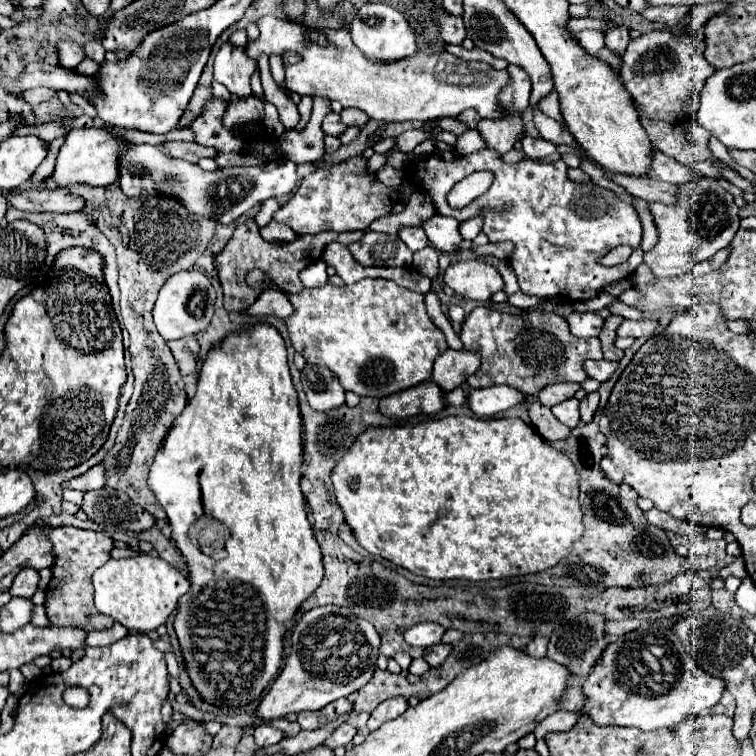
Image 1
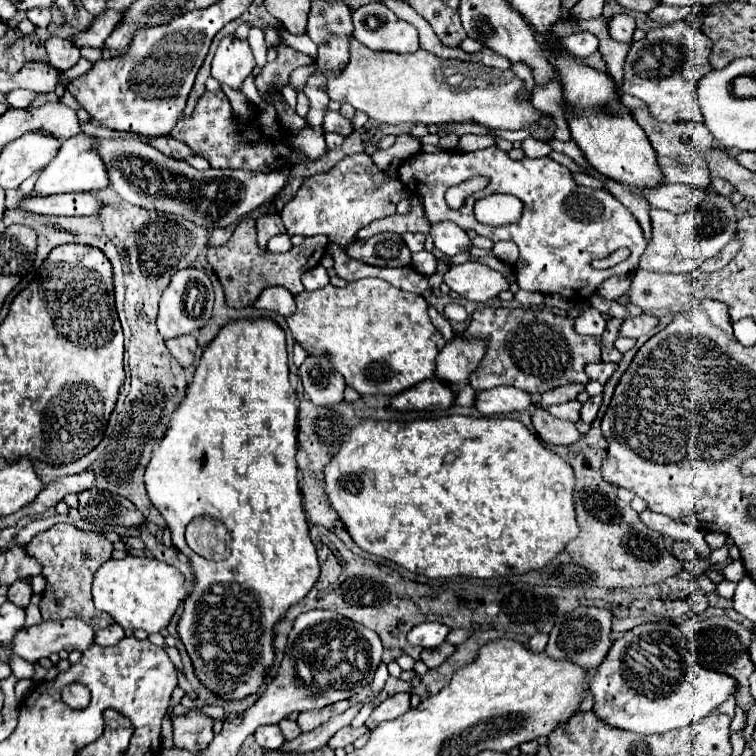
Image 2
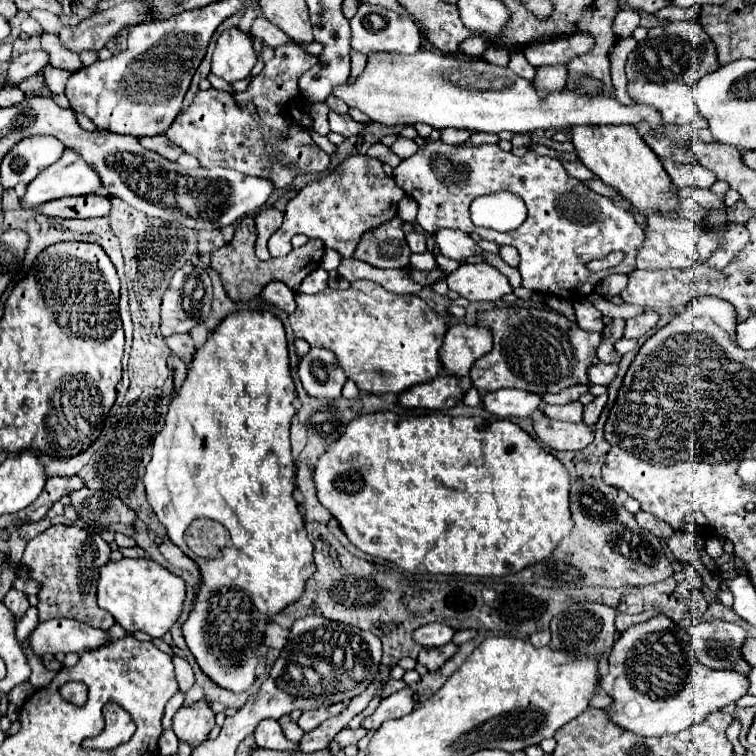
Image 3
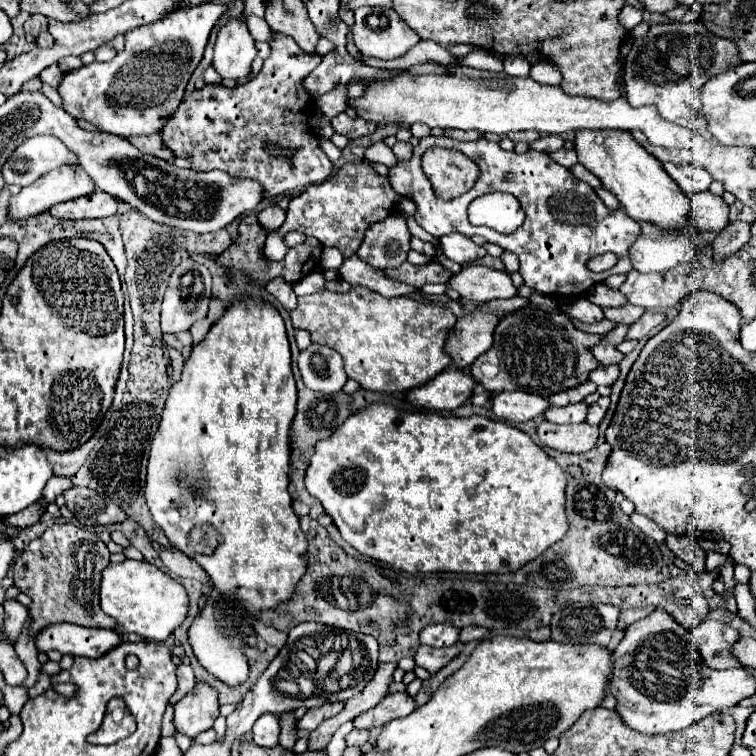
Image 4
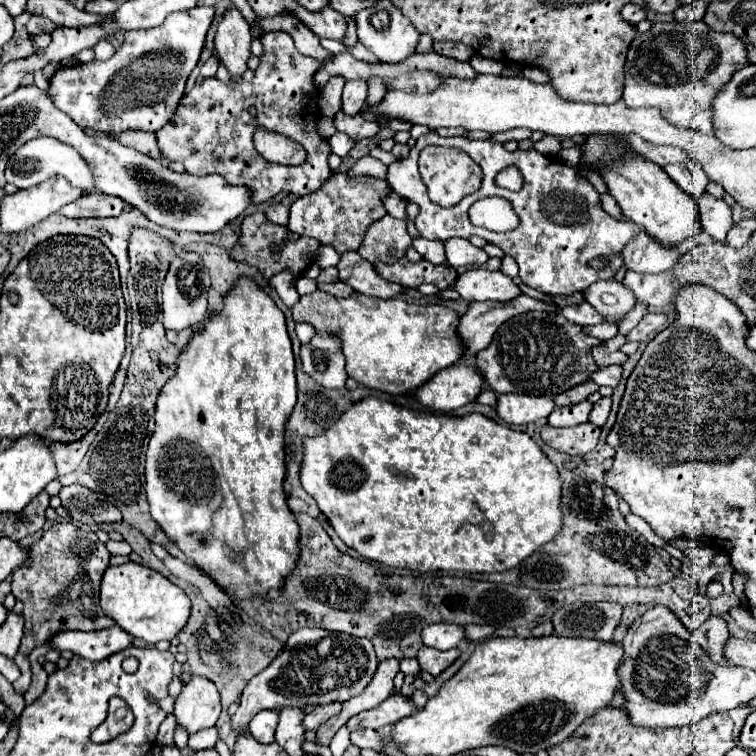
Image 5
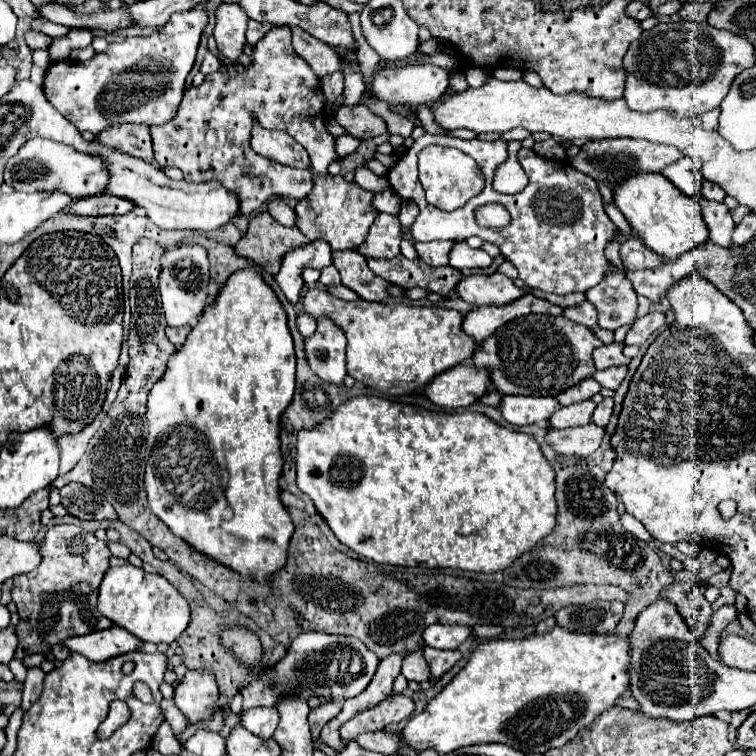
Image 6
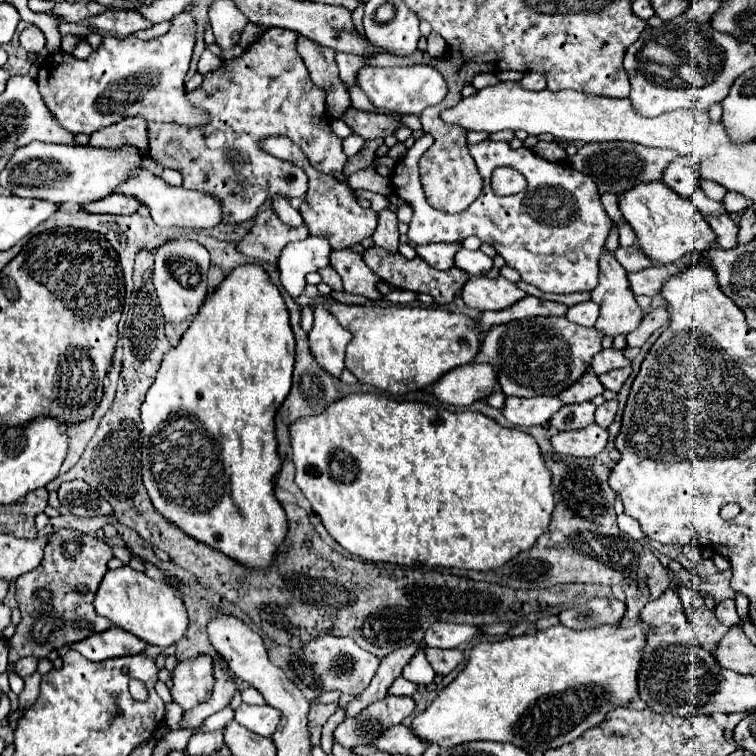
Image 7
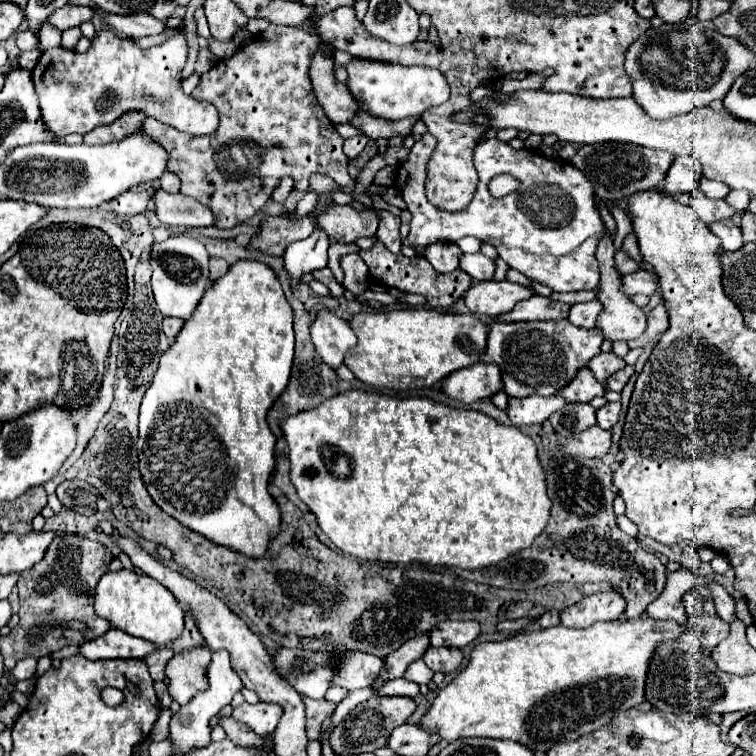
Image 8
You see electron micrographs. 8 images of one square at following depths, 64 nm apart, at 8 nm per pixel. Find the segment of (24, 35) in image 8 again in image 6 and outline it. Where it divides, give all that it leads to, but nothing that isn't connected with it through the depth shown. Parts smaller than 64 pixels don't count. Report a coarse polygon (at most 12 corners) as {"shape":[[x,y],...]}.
{"shape":[[28,30],[24,40],[32,50],[48,48],[50,36]]}

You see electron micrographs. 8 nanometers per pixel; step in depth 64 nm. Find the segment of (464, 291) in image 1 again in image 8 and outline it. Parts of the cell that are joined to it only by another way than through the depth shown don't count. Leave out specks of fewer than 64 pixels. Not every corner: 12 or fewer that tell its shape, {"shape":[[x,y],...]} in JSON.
{"shape":[[488,280],[464,294],[470,312],[496,318],[532,290]]}

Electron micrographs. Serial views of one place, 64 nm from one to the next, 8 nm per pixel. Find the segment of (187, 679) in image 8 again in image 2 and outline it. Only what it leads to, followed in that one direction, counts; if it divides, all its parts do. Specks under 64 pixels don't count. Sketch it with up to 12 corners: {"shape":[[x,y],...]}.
{"shape":[[194,708],[172,720],[174,744],[204,750],[214,718]]}

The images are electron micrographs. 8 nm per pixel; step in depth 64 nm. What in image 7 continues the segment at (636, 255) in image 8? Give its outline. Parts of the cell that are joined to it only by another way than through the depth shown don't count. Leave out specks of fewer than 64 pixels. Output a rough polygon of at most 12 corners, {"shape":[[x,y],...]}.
{"shape":[[618,224],[620,246],[636,246],[636,234],[630,224]]}

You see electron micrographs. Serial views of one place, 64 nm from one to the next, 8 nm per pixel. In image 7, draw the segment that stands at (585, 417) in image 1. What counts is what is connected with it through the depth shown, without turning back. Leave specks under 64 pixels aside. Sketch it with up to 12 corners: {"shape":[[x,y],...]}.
{"shape":[[616,400],[596,408],[596,424],[608,428],[618,412]]}

